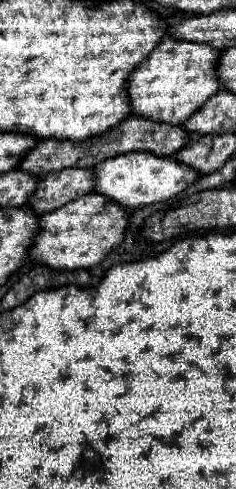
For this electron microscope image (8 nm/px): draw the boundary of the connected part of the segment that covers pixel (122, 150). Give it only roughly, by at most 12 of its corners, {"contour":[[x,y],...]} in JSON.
{"contour":[[124,118],[82,142],[42,140],[20,162],[40,176],[150,152],[174,156],[182,126]]}

